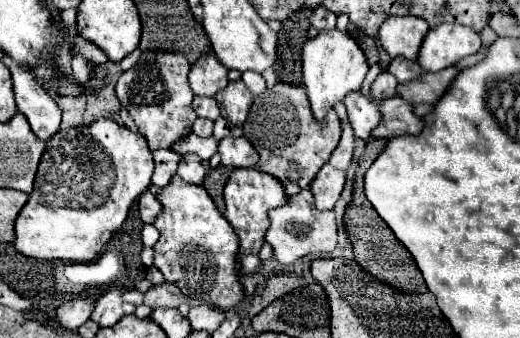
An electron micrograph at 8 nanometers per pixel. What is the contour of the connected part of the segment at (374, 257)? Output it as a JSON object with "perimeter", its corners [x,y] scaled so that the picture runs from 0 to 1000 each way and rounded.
{"perimeter":[[[713,408],[702,432],[702,450],[690,473],[690,497],[687,497],[687,521],[683,521],[683,568],[679,568],[679,598],[671,604],[667,627],[663,627],[663,675],[671,692],[671,710],[679,722],[679,751],[683,769],[721,822],[752,840],[763,858],[775,864],[790,864],[790,870],[806,870],[806,864],[821,864],[821,846],[813,834],[813,817],[794,769],[794,757],[787,751],[787,740],[760,704],[760,692],[752,686],[752,675],[729,645],[729,633],[721,633],[721,615],[713,609],[713,598],[706,598],[702,574],[698,574],[698,515],[710,503],[713,479],[721,479],[725,456],[733,456],[733,444],[744,432],[740,408]]]}

